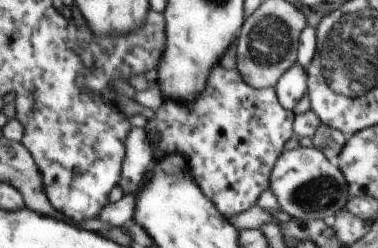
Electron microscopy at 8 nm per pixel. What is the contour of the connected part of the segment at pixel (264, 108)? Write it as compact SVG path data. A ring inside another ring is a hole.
M220 64L216 65L209 74L209 80L207 81L206 88L203 90L203 94L193 103L188 105L181 105L176 101L165 100L165 103L155 112L156 117L152 120L148 120L148 125L146 129L147 132L151 130L156 130L160 133L160 142L158 144L151 144L153 148L153 153L155 158L153 162L159 161L164 155L168 156L169 154L182 154L182 156L187 160L189 166L189 173L194 177L194 180L198 183L198 186L201 188L201 191L214 203L216 210L227 219L231 219L233 216L252 208L256 205L258 197L269 188L270 175L275 165L275 162L278 160L278 157L284 152L284 144L293 137L293 120L295 119L295 114L293 111L287 111L277 99L277 94L274 88L265 88L265 89L255 89L252 88L249 84L246 84L243 81L242 75L236 70L226 70Z

